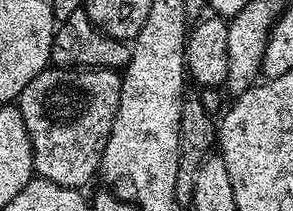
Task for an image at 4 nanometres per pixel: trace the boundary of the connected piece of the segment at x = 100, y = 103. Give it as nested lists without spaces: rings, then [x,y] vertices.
[[[49,66],[18,94],[16,105],[24,117],[28,137],[32,145],[34,174],[37,178],[56,181],[56,185],[85,188],[90,178],[99,174],[104,145],[108,145],[108,133],[112,133],[112,121],[116,121],[116,109],[120,105],[119,72],[103,67],[56,67]]]

